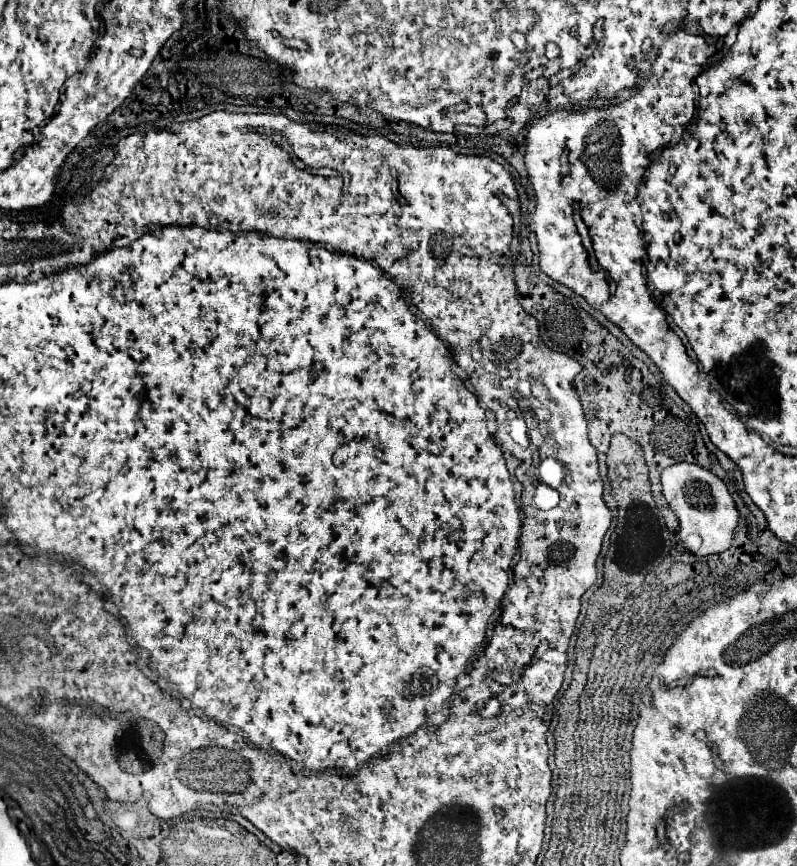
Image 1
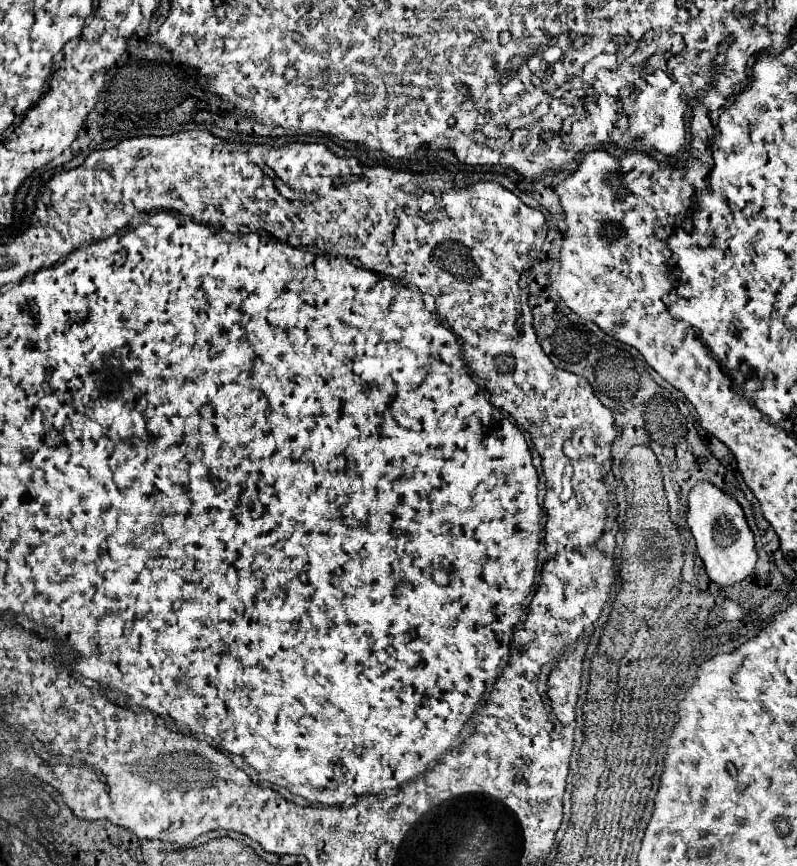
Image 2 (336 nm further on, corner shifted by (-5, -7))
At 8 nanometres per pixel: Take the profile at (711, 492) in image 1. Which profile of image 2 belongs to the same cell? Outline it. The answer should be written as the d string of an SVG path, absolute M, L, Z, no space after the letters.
M699 481L689 493L687 523L697 543L697 553L703 559L709 579L721 587L733 585L755 573L755 543L741 505L709 481Z

